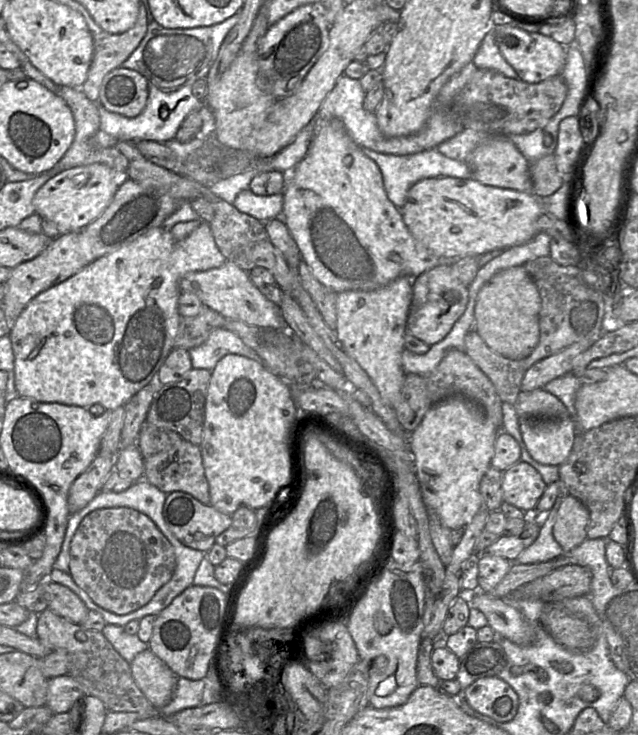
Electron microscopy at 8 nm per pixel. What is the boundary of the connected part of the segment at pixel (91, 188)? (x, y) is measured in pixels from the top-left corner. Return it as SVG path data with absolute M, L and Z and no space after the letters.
M94 163L63 171L48 180L35 194L35 213L56 224L60 233L78 232L98 218L112 201L120 177L110 167Z

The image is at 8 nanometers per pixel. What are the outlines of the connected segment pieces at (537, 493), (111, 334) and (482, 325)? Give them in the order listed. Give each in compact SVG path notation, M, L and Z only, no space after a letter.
M518 461L502 476L502 499L527 514L535 512L536 505L546 489L542 476L530 464Z
M202 222L188 237L176 240L164 227L150 229L142 236L114 252L94 260L79 272L65 281L36 295L11 324L10 339L14 353L14 383L17 395L34 398L39 402L57 402L65 405L77 405L90 409L93 404L101 404L113 411L124 406L133 395L150 383L158 373L167 356L174 349L174 340L178 333L181 315L178 311L178 300L181 295L179 282L189 272L207 271L225 264L226 258L219 251L208 223Z
M523 265L496 273L480 290L475 305L474 329L494 352L520 360L529 356L539 343L539 290Z

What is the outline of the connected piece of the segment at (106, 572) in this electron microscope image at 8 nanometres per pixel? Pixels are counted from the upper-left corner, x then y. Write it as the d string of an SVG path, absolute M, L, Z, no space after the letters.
M128 507L96 509L80 522L70 545L69 574L101 608L125 615L146 605L172 577L175 550L156 524Z

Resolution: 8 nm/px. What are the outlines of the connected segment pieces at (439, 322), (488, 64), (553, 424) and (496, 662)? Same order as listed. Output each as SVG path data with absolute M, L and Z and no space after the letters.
M441 263L412 278L413 296L406 322L406 333L432 346L442 341L463 314L468 302L468 286L455 276L451 264Z
M494 28L484 37L472 62L478 69L493 70L508 78L519 79L517 72L500 52Z
M571 417L520 419L520 432L535 461L543 465L560 466L571 452L578 426Z
M498 637L490 642L477 642L459 658L456 680L465 690L479 678L497 676L506 666L507 658Z

